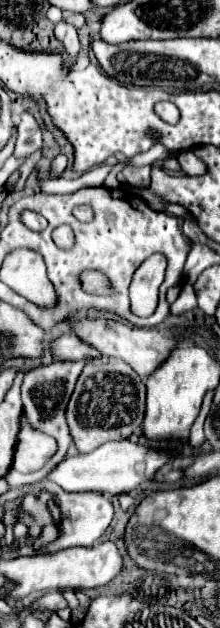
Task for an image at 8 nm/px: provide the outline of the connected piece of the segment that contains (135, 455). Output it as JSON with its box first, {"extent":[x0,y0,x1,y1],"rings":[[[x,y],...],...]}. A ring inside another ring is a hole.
{"extent":[46,441,170,495],"rings":[[[108,441],[100,449],[88,453],[88,455],[74,455],[62,459],[48,475],[46,479],[60,485],[68,493],[82,493],[82,491],[98,491],[108,495],[122,495],[134,491],[138,485],[152,479],[152,475],[170,461],[170,455],[166,451],[154,451],[140,443],[132,441]]]}

